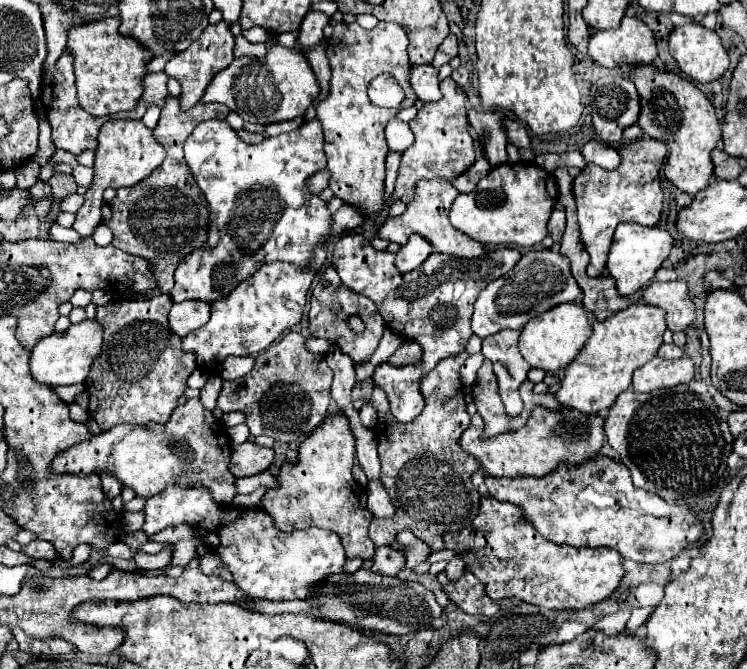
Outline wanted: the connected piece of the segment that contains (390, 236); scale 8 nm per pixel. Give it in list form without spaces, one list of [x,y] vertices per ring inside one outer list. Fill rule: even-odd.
[[[440,178],[420,180],[416,184],[412,204],[406,206],[406,212],[402,216],[388,216],[380,226],[376,226],[376,236],[396,242],[396,244],[406,244],[408,236],[416,232],[434,246],[434,252],[440,252],[440,254],[458,256],[458,258],[476,258],[476,256],[484,254],[482,244],[476,244],[476,240],[472,240],[470,236],[464,236],[464,232],[452,228],[452,224],[448,220],[450,206],[458,194],[460,192],[448,180],[440,180]]]

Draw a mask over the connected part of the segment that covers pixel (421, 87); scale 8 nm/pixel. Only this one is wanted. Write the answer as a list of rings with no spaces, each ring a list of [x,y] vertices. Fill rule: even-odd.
[[[422,64],[422,66],[412,66],[410,68],[410,84],[416,96],[422,102],[434,102],[440,100],[442,94],[438,90],[438,70],[432,64]]]

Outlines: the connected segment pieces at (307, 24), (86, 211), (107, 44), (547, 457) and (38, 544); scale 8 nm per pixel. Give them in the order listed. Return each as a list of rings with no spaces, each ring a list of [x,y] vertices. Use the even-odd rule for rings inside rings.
[[[308,12],[308,16],[304,16],[300,30],[298,30],[298,46],[302,52],[308,52],[308,48],[312,48],[312,44],[322,42],[322,28],[328,24],[328,16],[324,16],[322,12]]]
[[[108,120],[108,122],[104,122],[98,132],[94,180],[84,194],[84,204],[76,212],[76,222],[72,228],[80,236],[92,236],[94,228],[100,222],[102,192],[106,188],[120,188],[120,186],[138,184],[142,178],[150,176],[150,172],[162,164],[164,156],[166,156],[166,152],[162,148],[162,144],[154,138],[152,130],[148,126],[144,126],[144,122],[140,122],[140,120]]]
[[[106,18],[106,20],[80,24],[68,30],[66,50],[74,58],[78,102],[92,116],[132,110],[138,98],[142,96],[142,76],[146,74],[144,64],[152,56],[150,52],[140,48],[136,40],[120,36],[118,26],[120,26],[118,18]]]
[[[536,406],[532,410],[526,426],[522,426],[518,430],[510,430],[510,432],[504,432],[504,434],[498,434],[498,436],[492,436],[492,438],[482,438],[482,432],[484,432],[482,416],[474,414],[470,426],[460,436],[460,448],[464,448],[464,452],[468,452],[470,456],[474,456],[480,462],[480,466],[482,466],[482,470],[486,474],[498,476],[498,478],[500,476],[544,476],[544,474],[552,472],[556,468],[556,464],[560,464],[560,462],[582,464],[584,460],[594,458],[600,452],[602,442],[604,442],[602,418],[580,414],[576,410],[564,410],[564,408],[558,410],[558,412],[552,412],[552,410],[542,408],[542,406]]]
[[[34,540],[30,542],[28,546],[22,548],[24,554],[28,556],[34,556],[34,558],[46,558],[46,560],[52,560],[56,556],[56,550],[52,548],[52,544],[48,544],[46,540]]]

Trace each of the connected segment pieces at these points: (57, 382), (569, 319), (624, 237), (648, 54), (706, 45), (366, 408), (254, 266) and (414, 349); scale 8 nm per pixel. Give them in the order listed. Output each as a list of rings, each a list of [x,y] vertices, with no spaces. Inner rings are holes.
[[[84,320],[80,324],[72,324],[64,334],[54,332],[52,336],[46,336],[36,344],[36,348],[30,354],[30,372],[36,382],[46,384],[50,388],[84,382],[92,360],[100,352],[100,344],[102,344],[102,328],[96,320]]]
[[[572,302],[572,304],[558,304],[556,308],[550,308],[548,312],[536,316],[536,320],[524,324],[518,348],[530,366],[542,368],[544,372],[552,374],[566,368],[576,358],[576,354],[580,352],[580,348],[588,338],[590,338],[588,314],[580,302]]]
[[[634,222],[618,224],[614,238],[612,238],[612,248],[608,254],[606,270],[616,280],[616,288],[620,296],[634,294],[636,290],[644,288],[654,278],[654,272],[660,268],[664,258],[670,254],[672,242],[674,242],[672,236],[664,228],[658,228],[658,226],[648,228],[648,226],[634,224]]]
[[[624,16],[616,30],[600,30],[590,38],[588,54],[604,68],[652,64],[658,56],[652,30],[638,18]]]
[[[688,22],[688,24],[674,28],[668,36],[668,46],[670,46],[670,54],[678,62],[680,70],[698,82],[712,82],[716,78],[722,78],[730,66],[728,52],[722,46],[718,34],[696,22]]]
[[[364,404],[364,406],[360,408],[360,420],[362,420],[362,424],[364,424],[366,428],[372,428],[372,426],[378,422],[376,410],[372,408],[372,404]]]
[[[206,120],[200,122],[184,142],[184,154],[196,184],[210,204],[210,228],[206,244],[190,252],[174,272],[176,284],[170,294],[174,302],[204,300],[212,304],[226,298],[236,284],[252,276],[264,264],[294,262],[296,266],[304,268],[312,262],[312,252],[324,246],[324,242],[330,242],[332,212],[328,210],[326,202],[320,200],[320,196],[310,194],[306,188],[306,180],[318,170],[326,168],[324,136],[318,120],[304,122],[290,134],[264,138],[260,144],[246,144],[226,120]]]
[[[406,340],[400,346],[398,354],[388,358],[388,364],[392,364],[392,366],[404,366],[404,364],[420,364],[420,360],[422,360],[422,348],[420,348],[420,344],[412,342],[412,340]]]

